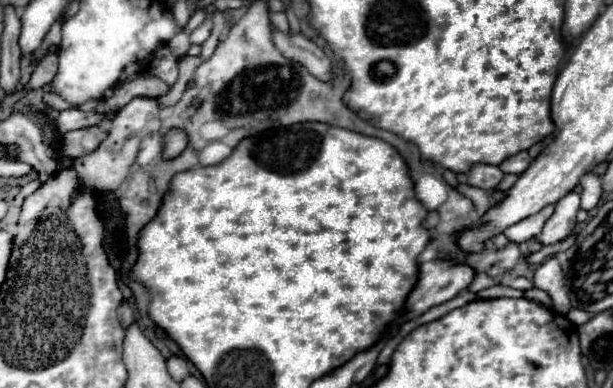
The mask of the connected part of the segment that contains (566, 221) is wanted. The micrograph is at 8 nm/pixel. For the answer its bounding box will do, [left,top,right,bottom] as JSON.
[539,191,579,245]

